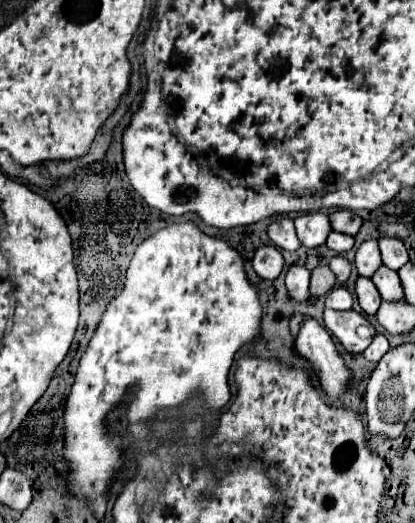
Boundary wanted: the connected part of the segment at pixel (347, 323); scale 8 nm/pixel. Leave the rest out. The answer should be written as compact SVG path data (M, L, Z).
M324 309L324 325L348 353L364 353L376 335L372 323L356 311Z

